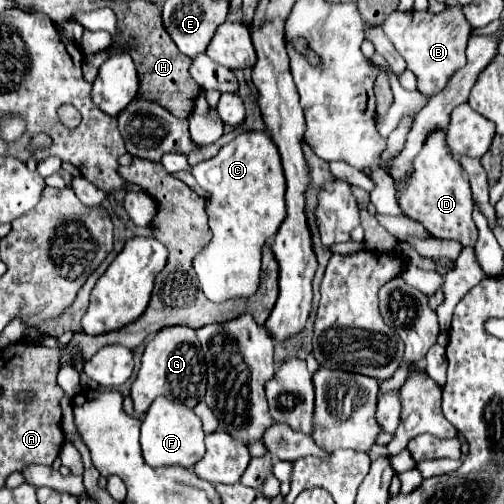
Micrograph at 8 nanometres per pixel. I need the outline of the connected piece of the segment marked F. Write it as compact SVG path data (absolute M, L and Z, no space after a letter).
M159 397L151 403L143 423L141 423L141 449L147 465L151 467L193 467L205 453L205 433L201 429L201 419L183 403L169 401L167 397Z

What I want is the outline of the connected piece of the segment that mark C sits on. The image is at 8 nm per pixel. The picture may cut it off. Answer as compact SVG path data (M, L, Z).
M245 131L225 145L215 157L195 165L195 179L207 193L205 209L209 215L209 227L213 231L211 243L193 261L201 289L205 297L215 303L227 301L231 297L251 297L259 287L261 249L271 237L275 237L279 225L285 219L285 177L279 151L265 131Z

